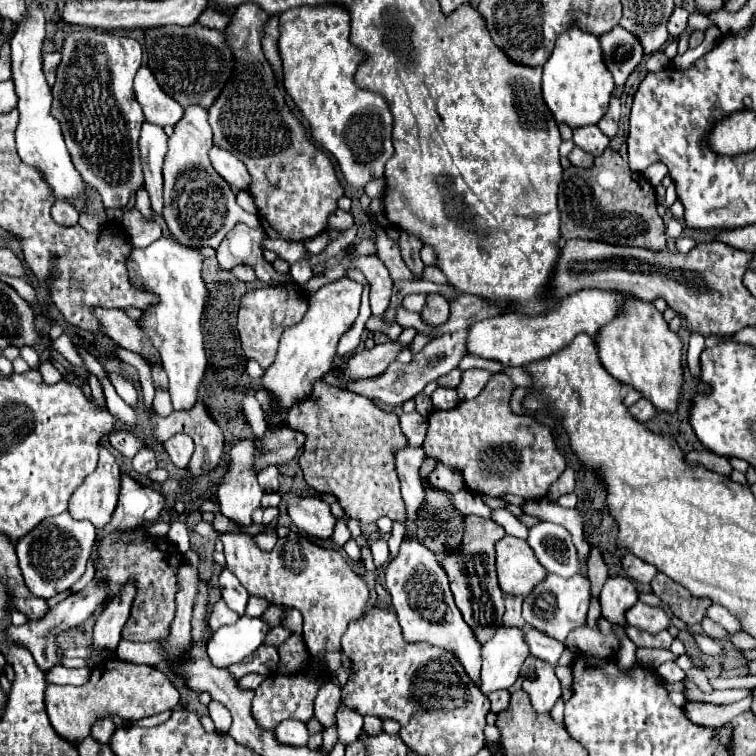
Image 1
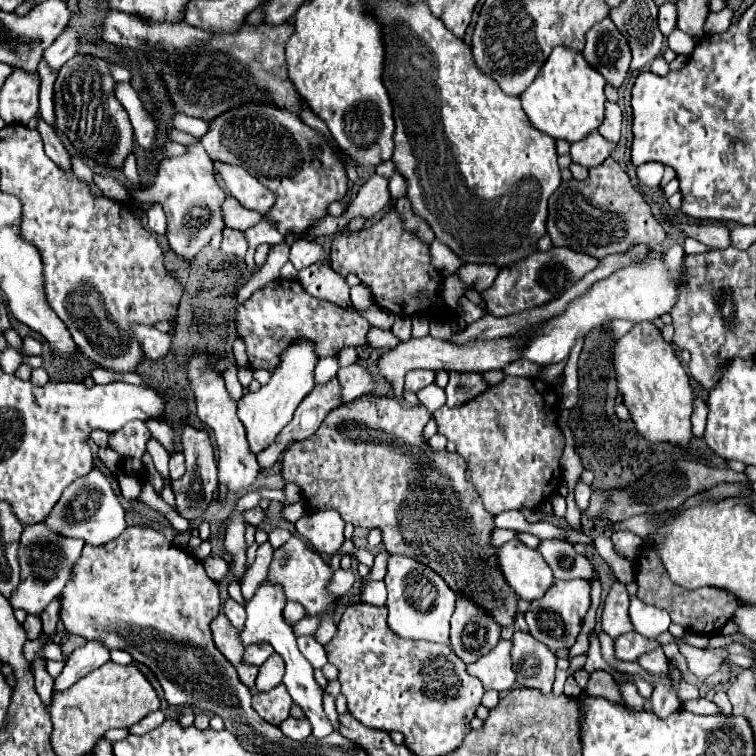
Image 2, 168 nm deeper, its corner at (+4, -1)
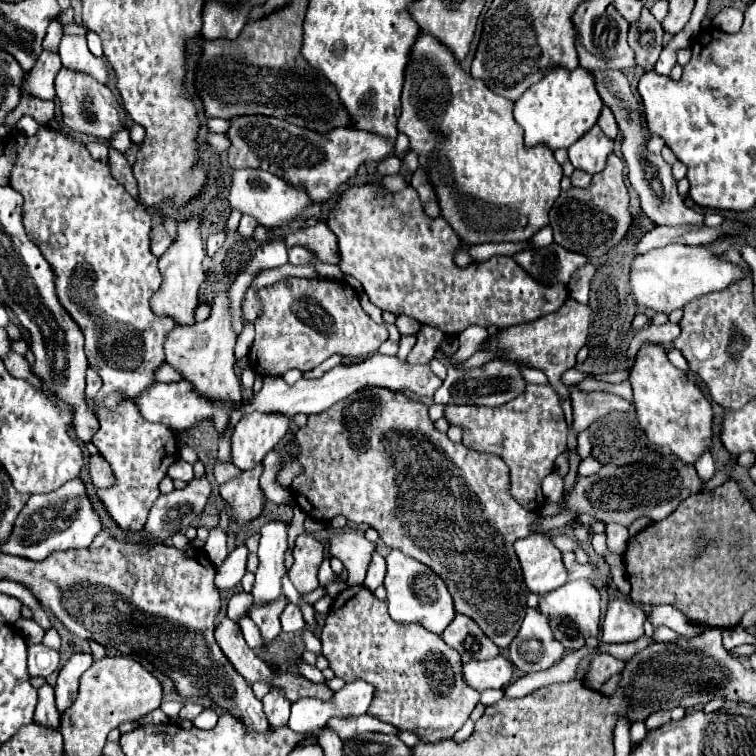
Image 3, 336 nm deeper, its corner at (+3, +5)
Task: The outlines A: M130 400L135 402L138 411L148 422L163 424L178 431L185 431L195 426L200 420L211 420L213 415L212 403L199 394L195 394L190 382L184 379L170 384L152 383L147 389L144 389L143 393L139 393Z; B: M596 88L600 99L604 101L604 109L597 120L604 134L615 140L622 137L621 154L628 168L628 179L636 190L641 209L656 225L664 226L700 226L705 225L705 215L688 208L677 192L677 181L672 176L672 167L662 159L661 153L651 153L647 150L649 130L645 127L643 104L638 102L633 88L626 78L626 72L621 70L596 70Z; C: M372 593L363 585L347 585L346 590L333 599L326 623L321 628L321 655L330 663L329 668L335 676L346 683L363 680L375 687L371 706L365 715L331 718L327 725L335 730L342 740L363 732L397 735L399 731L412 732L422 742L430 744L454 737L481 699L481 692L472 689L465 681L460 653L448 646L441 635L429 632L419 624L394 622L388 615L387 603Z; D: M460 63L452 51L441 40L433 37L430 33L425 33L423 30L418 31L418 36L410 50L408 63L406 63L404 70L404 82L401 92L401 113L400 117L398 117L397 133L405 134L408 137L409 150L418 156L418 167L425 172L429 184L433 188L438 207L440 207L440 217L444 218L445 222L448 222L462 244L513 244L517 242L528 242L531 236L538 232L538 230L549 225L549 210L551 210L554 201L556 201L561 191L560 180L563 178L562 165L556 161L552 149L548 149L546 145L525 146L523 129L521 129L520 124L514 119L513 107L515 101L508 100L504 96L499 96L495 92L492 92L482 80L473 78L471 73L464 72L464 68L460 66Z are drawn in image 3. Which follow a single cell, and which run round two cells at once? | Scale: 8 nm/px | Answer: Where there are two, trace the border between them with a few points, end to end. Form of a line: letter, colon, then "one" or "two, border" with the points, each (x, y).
A: one
B: two, border (605, 105), (614, 114), (620, 135)
C: two, border (367, 713), (391, 724), (398, 731)
D: one

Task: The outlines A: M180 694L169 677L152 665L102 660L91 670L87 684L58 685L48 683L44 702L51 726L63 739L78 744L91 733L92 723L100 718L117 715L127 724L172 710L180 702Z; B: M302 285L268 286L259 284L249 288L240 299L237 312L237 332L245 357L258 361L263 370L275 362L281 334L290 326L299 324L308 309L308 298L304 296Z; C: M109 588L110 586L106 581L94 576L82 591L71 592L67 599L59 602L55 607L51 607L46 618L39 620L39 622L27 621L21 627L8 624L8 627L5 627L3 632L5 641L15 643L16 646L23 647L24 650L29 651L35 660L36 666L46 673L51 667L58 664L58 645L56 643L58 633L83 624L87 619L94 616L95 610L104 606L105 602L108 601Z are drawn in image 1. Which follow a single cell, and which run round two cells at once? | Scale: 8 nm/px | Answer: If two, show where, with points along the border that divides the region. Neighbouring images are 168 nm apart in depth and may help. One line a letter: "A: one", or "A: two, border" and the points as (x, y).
A: one
B: one
C: one

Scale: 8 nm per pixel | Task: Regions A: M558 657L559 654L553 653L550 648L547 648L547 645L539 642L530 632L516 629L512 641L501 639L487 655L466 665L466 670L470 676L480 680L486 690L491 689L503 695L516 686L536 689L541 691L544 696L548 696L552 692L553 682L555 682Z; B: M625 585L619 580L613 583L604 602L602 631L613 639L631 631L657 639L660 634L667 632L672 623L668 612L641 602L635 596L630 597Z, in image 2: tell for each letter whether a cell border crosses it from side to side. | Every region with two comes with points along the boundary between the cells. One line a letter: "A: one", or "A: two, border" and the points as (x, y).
A: two, border (512, 641), (510, 658), (515, 685)
B: two, border (630, 597), (628, 614), (634, 630)

